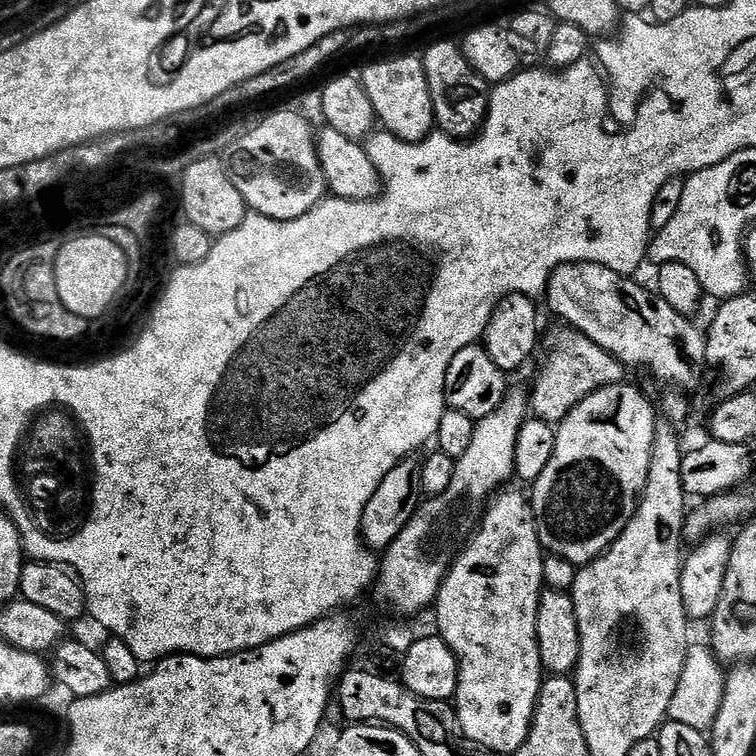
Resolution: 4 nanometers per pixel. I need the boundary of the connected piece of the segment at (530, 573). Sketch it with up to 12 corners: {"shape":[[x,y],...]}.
{"shape":[[503,492],[436,594],[461,732],[514,754],[542,683],[529,497]]}

